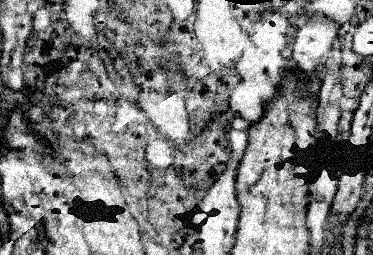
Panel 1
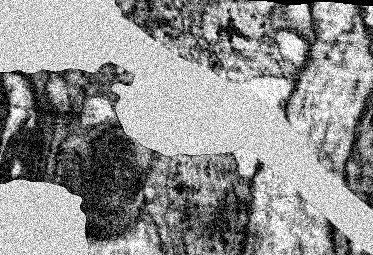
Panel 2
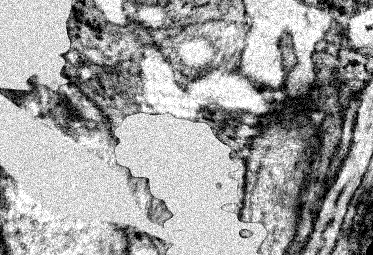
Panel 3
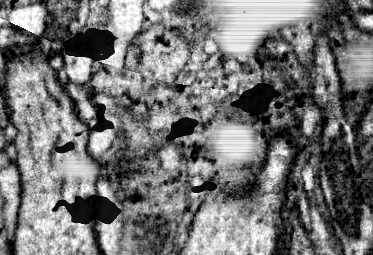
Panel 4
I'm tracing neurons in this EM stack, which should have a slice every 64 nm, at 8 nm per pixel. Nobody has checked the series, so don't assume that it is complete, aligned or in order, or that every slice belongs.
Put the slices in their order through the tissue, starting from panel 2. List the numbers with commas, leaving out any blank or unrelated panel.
2, 4, 1, 3

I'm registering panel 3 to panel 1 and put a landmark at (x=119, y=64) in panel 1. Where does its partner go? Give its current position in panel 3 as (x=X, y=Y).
(x=147, y=33)

